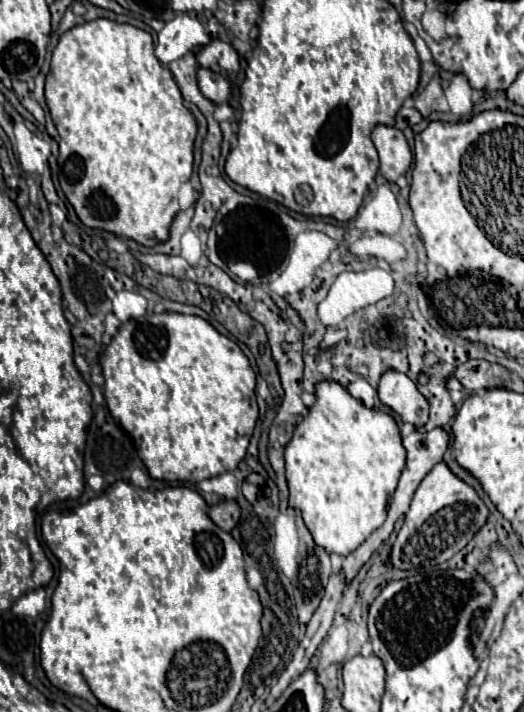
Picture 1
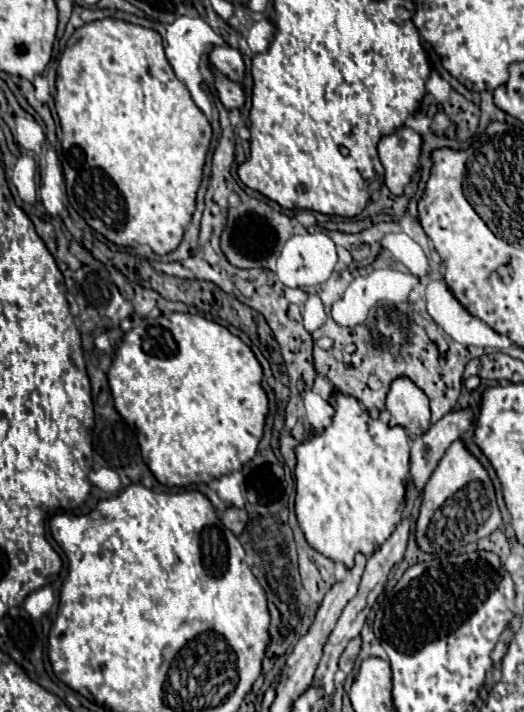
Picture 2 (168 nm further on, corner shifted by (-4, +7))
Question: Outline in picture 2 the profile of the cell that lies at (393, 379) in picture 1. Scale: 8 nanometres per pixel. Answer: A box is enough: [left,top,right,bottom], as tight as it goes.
[386,378,430,436]

